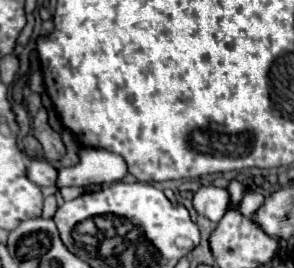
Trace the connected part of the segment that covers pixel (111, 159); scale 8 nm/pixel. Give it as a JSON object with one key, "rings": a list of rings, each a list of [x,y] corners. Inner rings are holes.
{"rings":[[[82,148],[78,164],[58,170],[56,188],[118,182],[126,174],[128,168],[122,156],[102,148]]]}

